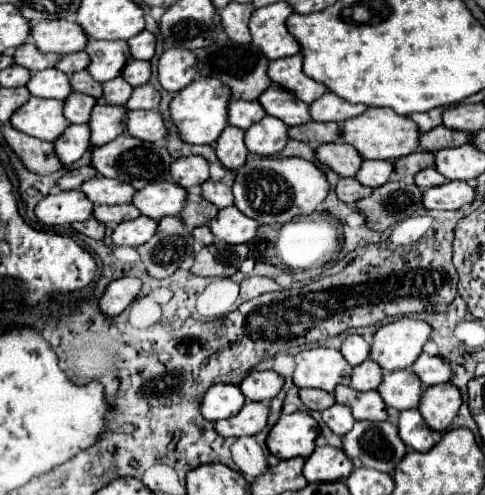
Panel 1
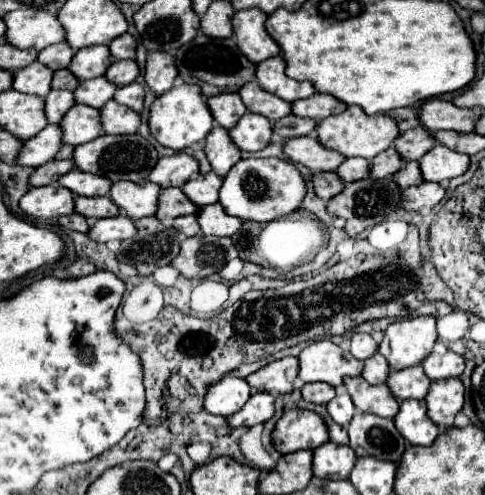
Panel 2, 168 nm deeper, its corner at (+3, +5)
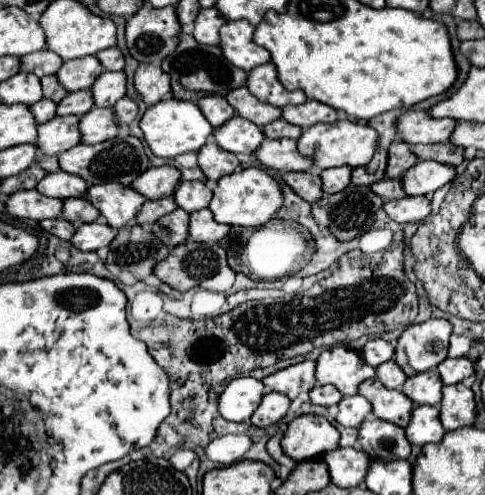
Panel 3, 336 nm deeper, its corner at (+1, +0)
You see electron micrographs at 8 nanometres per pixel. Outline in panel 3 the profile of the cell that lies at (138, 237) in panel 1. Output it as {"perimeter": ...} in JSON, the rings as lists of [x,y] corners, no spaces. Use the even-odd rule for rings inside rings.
{"perimeter":[[[90,222],[80,224],[76,234],[72,236],[72,244],[80,250],[98,250],[108,246],[116,238],[116,230],[112,226],[106,226],[106,222]]]}

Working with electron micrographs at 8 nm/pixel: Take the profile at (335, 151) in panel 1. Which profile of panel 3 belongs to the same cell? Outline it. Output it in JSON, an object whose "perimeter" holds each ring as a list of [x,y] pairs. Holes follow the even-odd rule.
{"perimeter":[[[280,138],[280,140],[264,140],[260,150],[256,152],[258,160],[266,168],[274,168],[280,172],[308,172],[314,170],[312,158],[306,158],[298,152],[296,140]]]}

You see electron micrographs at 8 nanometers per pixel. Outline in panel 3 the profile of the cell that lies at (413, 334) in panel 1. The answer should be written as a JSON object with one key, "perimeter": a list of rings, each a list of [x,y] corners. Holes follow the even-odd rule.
{"perimeter":[[[426,320],[422,324],[408,326],[396,344],[396,362],[402,366],[402,354],[406,356],[406,374],[418,374],[436,368],[448,352],[448,338],[452,326],[448,320]]]}

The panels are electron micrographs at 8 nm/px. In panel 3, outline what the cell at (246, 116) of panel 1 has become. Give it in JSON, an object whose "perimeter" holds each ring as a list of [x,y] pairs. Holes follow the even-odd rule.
{"perimeter":[[[206,96],[198,100],[198,108],[206,116],[206,120],[212,124],[212,128],[220,128],[224,122],[228,122],[228,118],[236,114],[236,110],[228,104],[224,96]]]}

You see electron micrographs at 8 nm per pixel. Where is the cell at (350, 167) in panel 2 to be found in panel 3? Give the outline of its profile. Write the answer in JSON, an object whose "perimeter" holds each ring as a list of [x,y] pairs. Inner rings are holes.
{"perimeter":[[[340,166],[340,168],[322,170],[320,178],[322,178],[324,192],[334,194],[334,192],[342,192],[344,188],[348,188],[350,186],[350,174],[352,174],[352,166]]]}

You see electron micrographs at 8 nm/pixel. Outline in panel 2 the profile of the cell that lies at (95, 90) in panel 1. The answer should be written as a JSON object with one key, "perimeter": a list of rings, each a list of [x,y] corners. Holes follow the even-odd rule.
{"perimeter":[[[58,69],[58,71],[54,71],[50,87],[52,89],[66,89],[68,87],[68,91],[74,91],[78,87],[78,83],[80,81],[68,69]]]}

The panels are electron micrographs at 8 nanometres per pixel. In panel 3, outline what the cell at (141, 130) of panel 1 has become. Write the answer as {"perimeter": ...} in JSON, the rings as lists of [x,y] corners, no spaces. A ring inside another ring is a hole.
{"perimeter":[[[94,108],[80,118],[80,132],[84,144],[98,144],[108,138],[116,138],[120,126],[112,108]]]}

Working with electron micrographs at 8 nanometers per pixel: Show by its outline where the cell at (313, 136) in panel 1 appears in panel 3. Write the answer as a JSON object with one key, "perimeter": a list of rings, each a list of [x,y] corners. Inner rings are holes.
{"perimeter":[[[280,118],[280,120],[276,120],[276,122],[268,124],[268,126],[264,126],[262,130],[264,130],[266,138],[294,138],[294,140],[298,140],[300,134],[302,134],[300,126],[294,126],[290,122],[286,122],[284,118]]]}

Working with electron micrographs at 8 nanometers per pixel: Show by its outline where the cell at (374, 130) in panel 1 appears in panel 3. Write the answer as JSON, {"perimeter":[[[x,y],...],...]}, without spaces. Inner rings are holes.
{"perimeter":[[[338,120],[334,124],[316,124],[312,128],[308,128],[300,138],[298,138],[298,150],[304,156],[312,156],[314,164],[318,168],[332,168],[332,166],[366,166],[376,148],[378,148],[378,132],[366,124],[358,124],[358,122],[350,122],[350,120]]]}

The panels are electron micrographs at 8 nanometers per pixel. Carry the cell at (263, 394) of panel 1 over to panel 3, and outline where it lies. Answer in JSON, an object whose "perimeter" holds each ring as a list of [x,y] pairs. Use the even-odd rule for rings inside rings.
{"perimeter":[[[304,360],[300,364],[292,364],[284,370],[278,370],[270,376],[266,376],[262,380],[262,384],[274,392],[280,392],[284,396],[288,396],[290,400],[294,400],[300,392],[308,392],[316,386],[316,378],[314,378],[314,366],[316,362],[312,360]]]}

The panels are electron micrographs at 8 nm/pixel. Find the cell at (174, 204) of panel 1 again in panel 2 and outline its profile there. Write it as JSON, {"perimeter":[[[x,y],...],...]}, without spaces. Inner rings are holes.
{"perimeter":[[[116,181],[112,183],[108,195],[126,217],[142,219],[156,213],[158,193],[160,193],[160,187],[150,181],[142,181],[142,183]]]}

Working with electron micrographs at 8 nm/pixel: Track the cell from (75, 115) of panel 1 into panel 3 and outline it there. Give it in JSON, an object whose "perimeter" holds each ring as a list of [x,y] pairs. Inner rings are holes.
{"perimeter":[[[44,98],[42,102],[36,102],[36,106],[30,106],[30,108],[32,108],[32,114],[34,114],[36,122],[44,124],[44,122],[48,122],[48,120],[52,120],[56,116],[56,106],[58,106],[56,102]]]}

